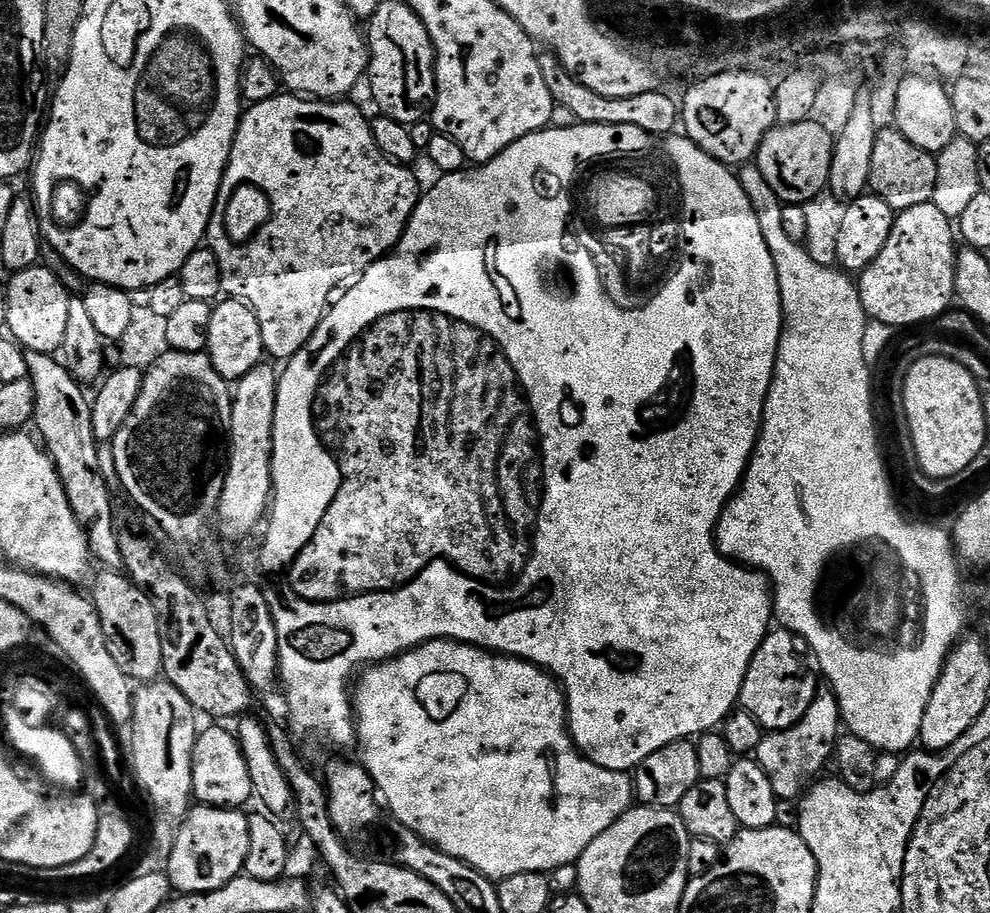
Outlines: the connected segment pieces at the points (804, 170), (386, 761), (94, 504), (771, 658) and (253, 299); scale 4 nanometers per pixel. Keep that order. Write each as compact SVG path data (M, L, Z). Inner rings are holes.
M812 119L803 120L797 124L780 124L764 135L754 157L754 163L762 170L763 183L770 190L774 190L774 194L778 194L780 201L784 204L804 205L828 188L833 143L834 136Z
M430 640L428 643L420 644L400 656L394 656L390 660L383 660L381 664L373 664L365 667L363 671L359 673L358 679L354 684L354 719L356 722L356 744L358 745L358 749L360 748L360 756L358 756L359 763L363 764L365 770L370 774L375 791L382 797L386 808L386 803L388 803L388 808L392 811L393 818L398 822L397 825L399 825L400 828L408 828L414 834L421 836L426 843L432 844L435 848L441 848L446 854L450 854L454 858L466 862L471 868L478 870L483 876L487 876L488 879L493 882L505 880L514 874L526 874L527 872L542 872L547 874L553 872L558 866L576 864L577 861L579 861L580 855L586 850L586 846L590 846L590 842L594 842L594 838L598 838L598 834L602 834L615 820L622 818L622 814L626 814L634 804L633 777L627 772L606 770L602 766L590 762L579 752L572 742L572 736L568 732L566 723L566 701L559 683L557 683L553 677L549 676L545 669L538 667L537 664L533 664L531 660L517 660L514 656L502 656L478 648L475 644L460 644L457 640Z
M25 351L28 377L35 390L34 428L42 436L45 451L52 459L76 521L87 534L93 559L105 571L125 573L125 563L118 546L118 528L114 526L114 510L108 492L109 484L101 474L101 451L93 434L91 399L65 365L51 353Z
M777 627L769 631L762 646L758 646L746 670L738 704L764 727L765 733L781 732L794 726L794 722L798 722L802 714L810 710L810 702L817 694L818 685L808 677L808 668L800 657L799 647L797 637L788 629Z
M281 94L266 102L251 105L241 115L240 125L230 150L228 165L218 190L216 205L208 223L206 244L212 249L214 258L218 258L218 266L222 274L223 295L249 304L254 310L254 314L258 318L258 326L262 330L265 353L269 357L273 356L273 358L271 357L273 361L287 362L294 354L298 354L298 350L302 350L302 346L306 346L306 342L320 325L321 318L328 311L330 301L333 299L332 291L339 284L347 285L349 282L355 281L371 264L378 262L396 247L396 243L402 238L408 220L414 214L416 203L420 201L422 195L422 187L420 188L415 174L411 172L413 169L394 163L390 157L382 154L382 150L378 150L378 142L374 142L369 117L364 117L354 105L344 103L348 102L333 102L301 98L296 94Z

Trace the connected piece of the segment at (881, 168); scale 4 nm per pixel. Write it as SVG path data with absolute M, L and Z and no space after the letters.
M888 126L885 132L883 129L876 134L874 154L871 155L869 185L871 191L884 199L897 214L910 210L910 206L930 204L938 186L936 156L914 146L914 142L906 139L895 127Z

